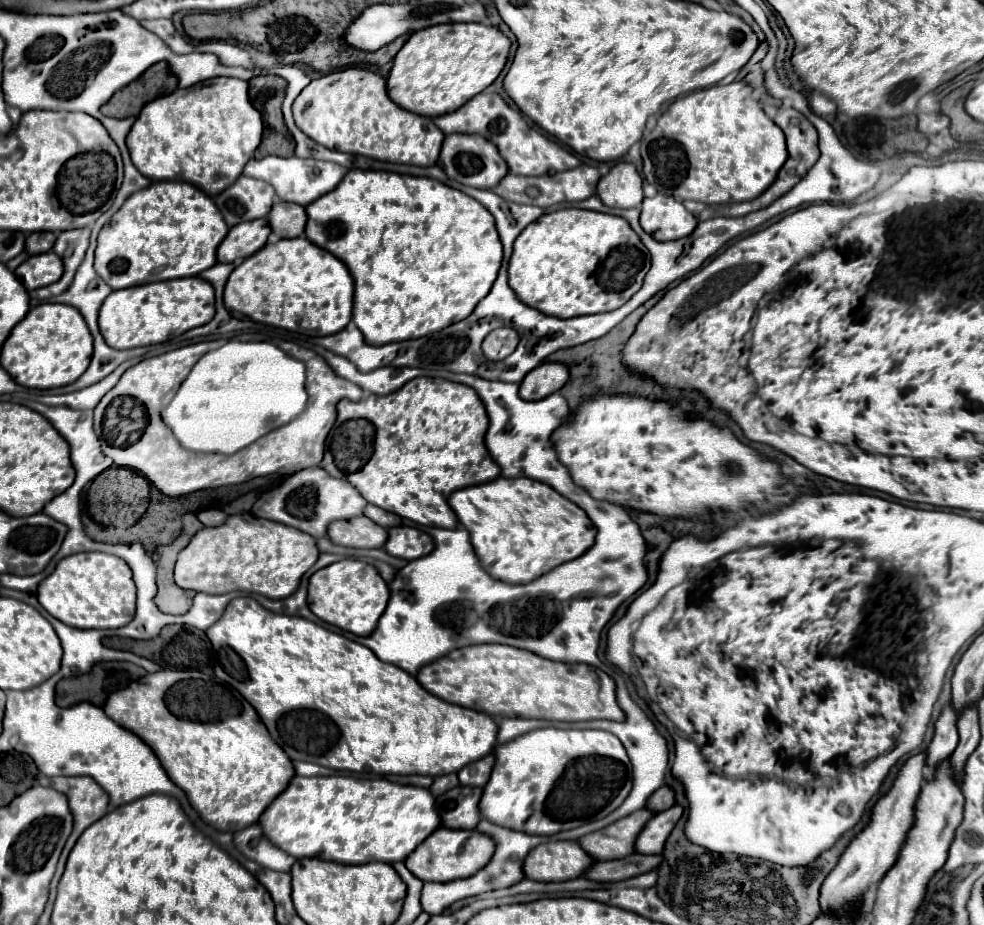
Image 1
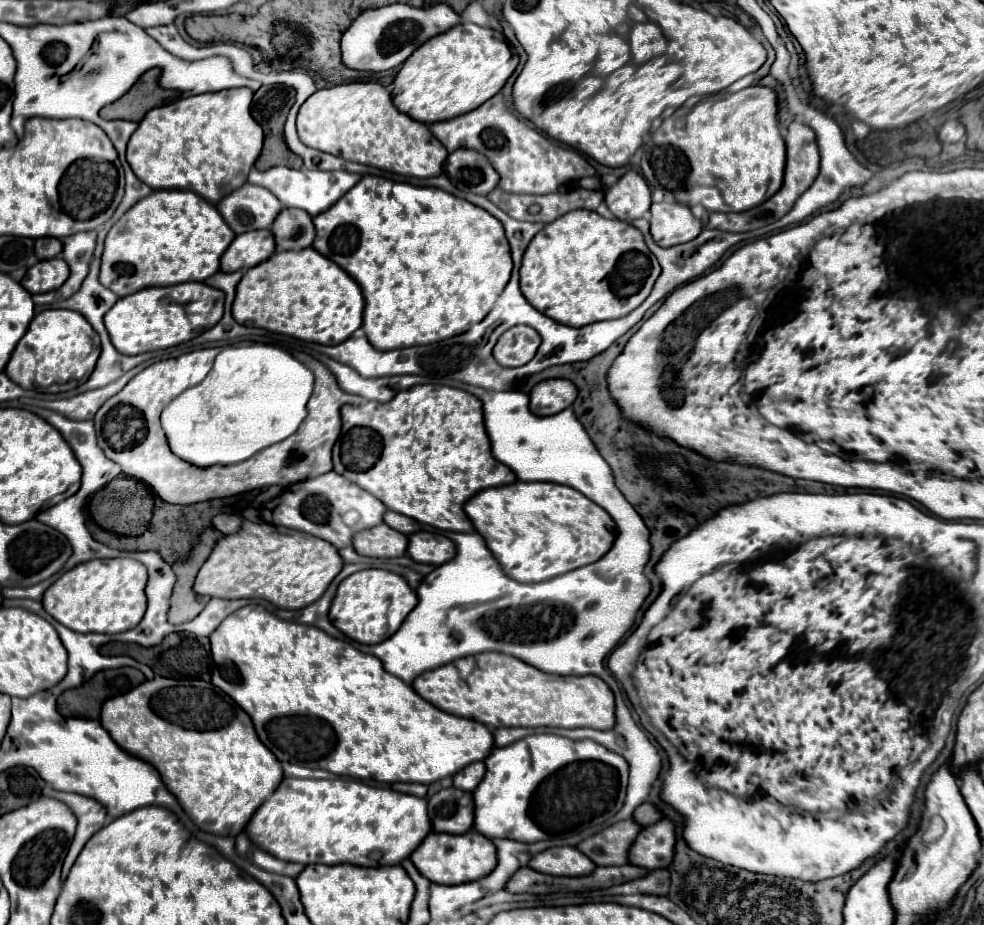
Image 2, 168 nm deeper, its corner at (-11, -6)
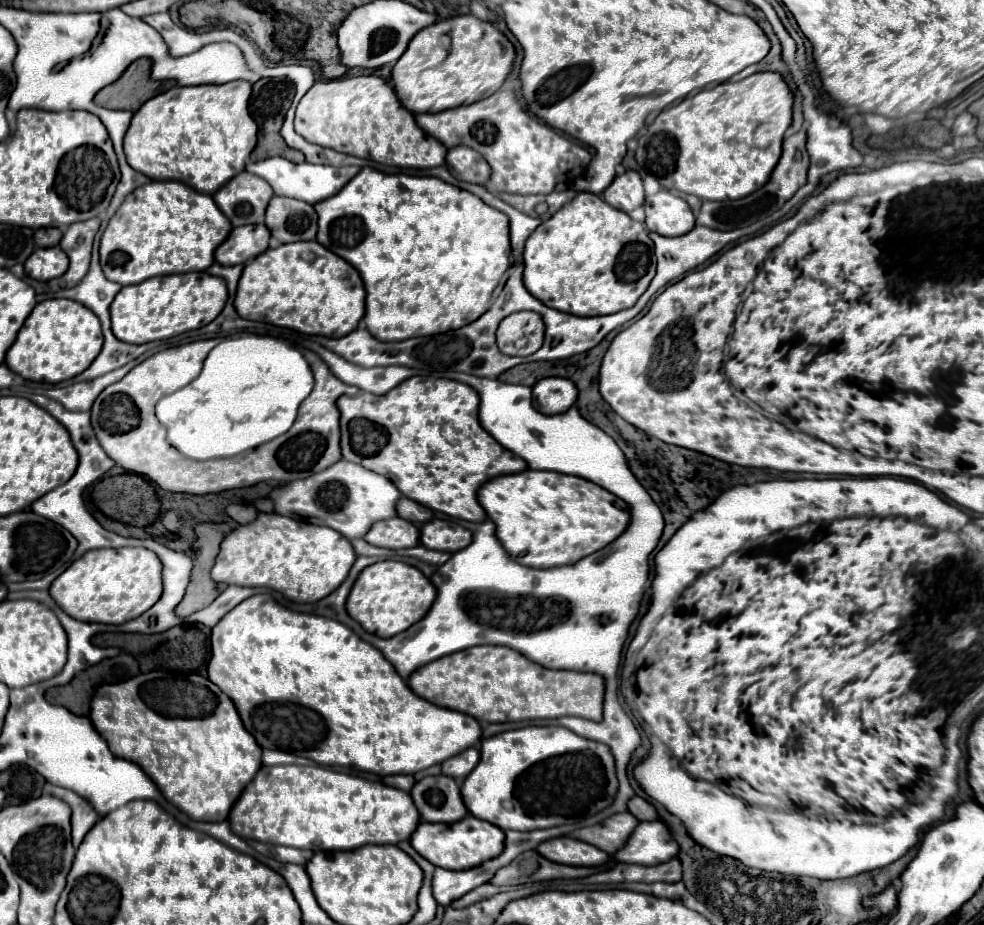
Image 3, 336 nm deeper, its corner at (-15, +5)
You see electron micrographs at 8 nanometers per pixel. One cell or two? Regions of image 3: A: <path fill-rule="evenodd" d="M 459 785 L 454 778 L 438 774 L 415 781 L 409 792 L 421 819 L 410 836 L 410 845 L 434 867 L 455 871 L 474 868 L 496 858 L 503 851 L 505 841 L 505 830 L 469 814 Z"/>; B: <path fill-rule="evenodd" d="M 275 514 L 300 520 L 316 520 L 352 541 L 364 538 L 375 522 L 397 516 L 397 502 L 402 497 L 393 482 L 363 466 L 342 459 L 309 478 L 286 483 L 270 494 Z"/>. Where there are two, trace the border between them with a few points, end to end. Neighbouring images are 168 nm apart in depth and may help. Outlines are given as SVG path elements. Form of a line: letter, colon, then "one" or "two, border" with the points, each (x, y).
A: two, border (468, 814), (451, 823), (421, 821)
B: one

